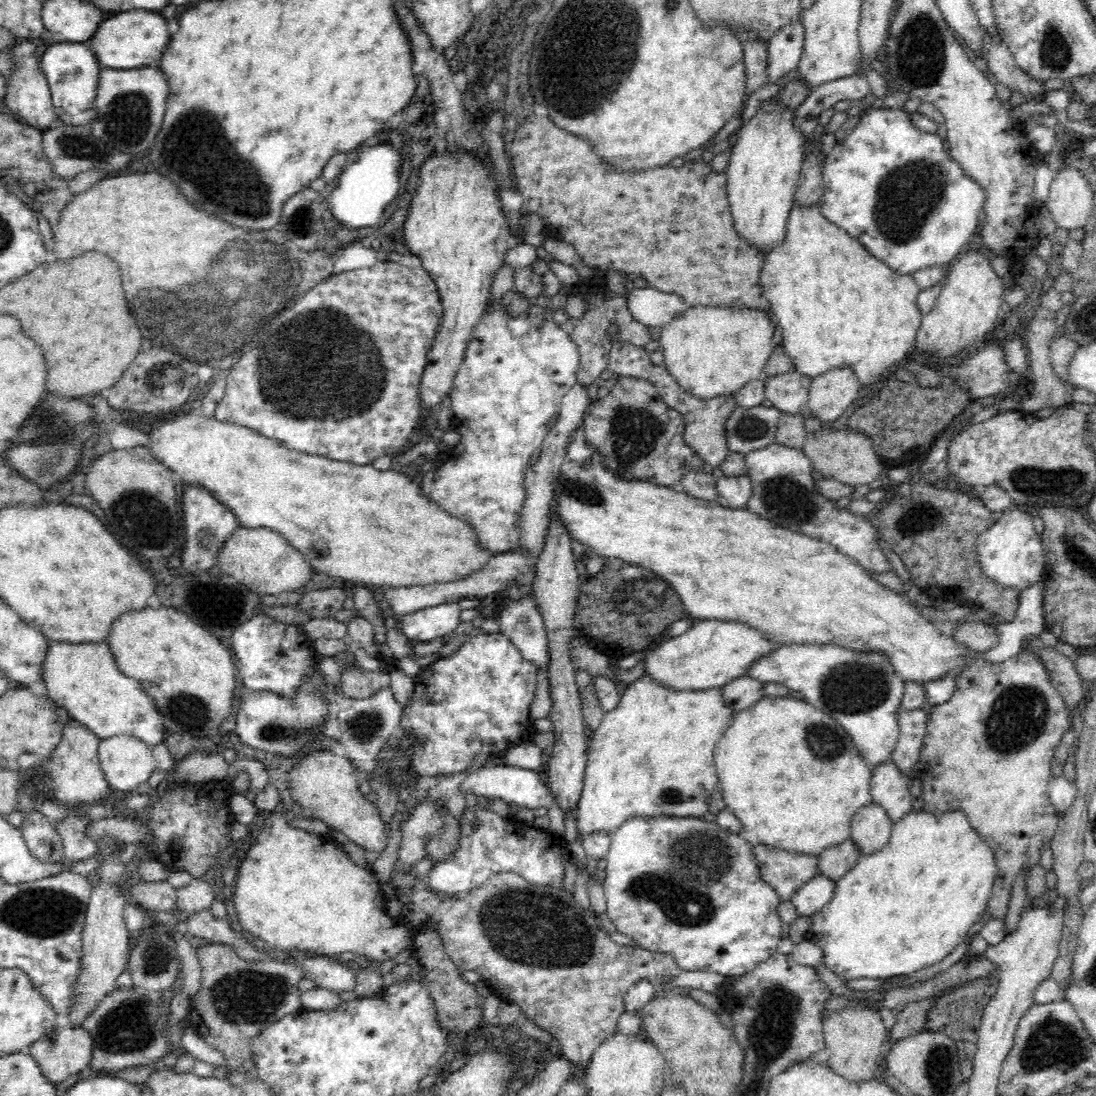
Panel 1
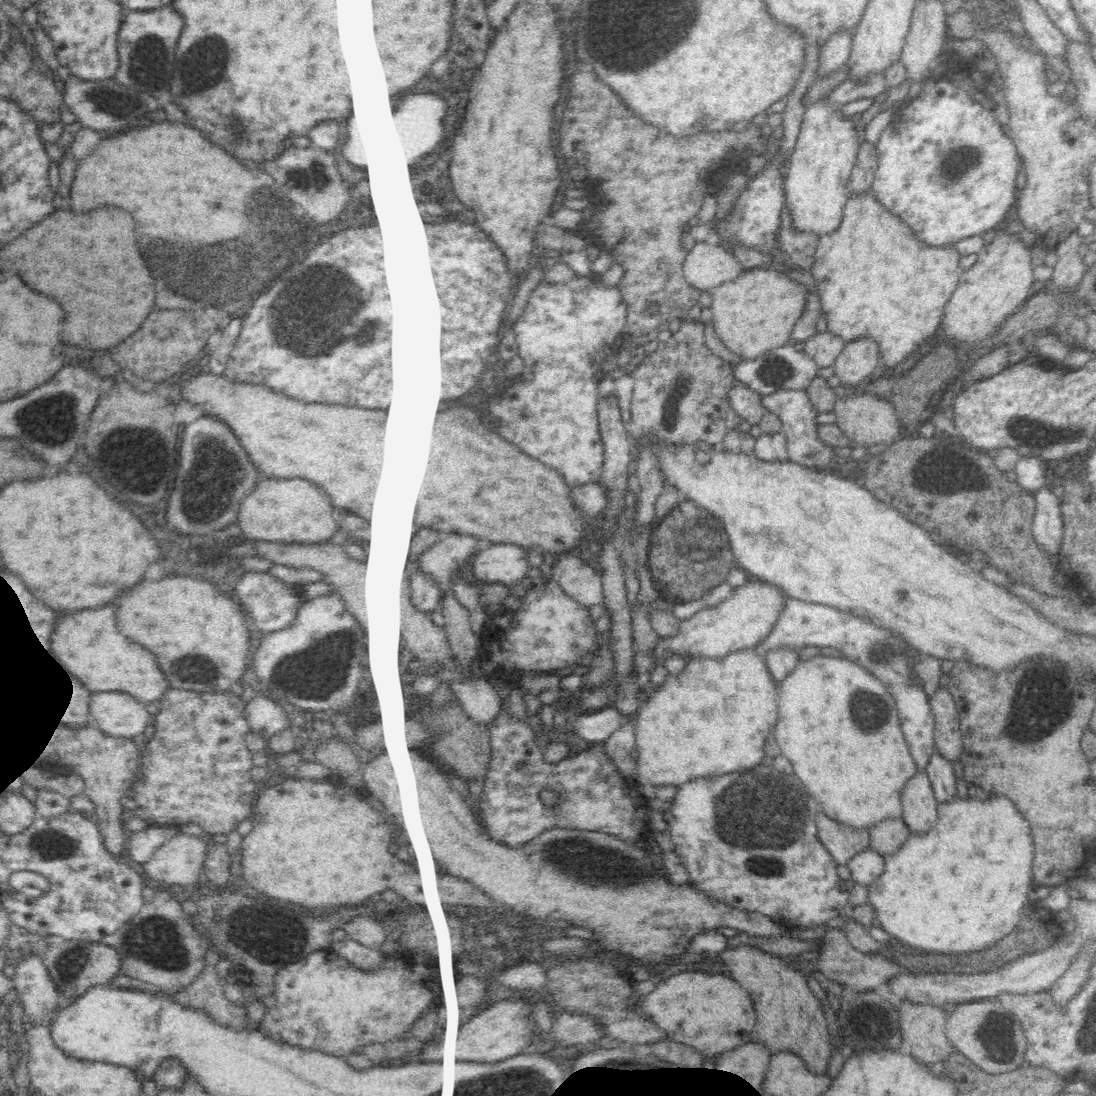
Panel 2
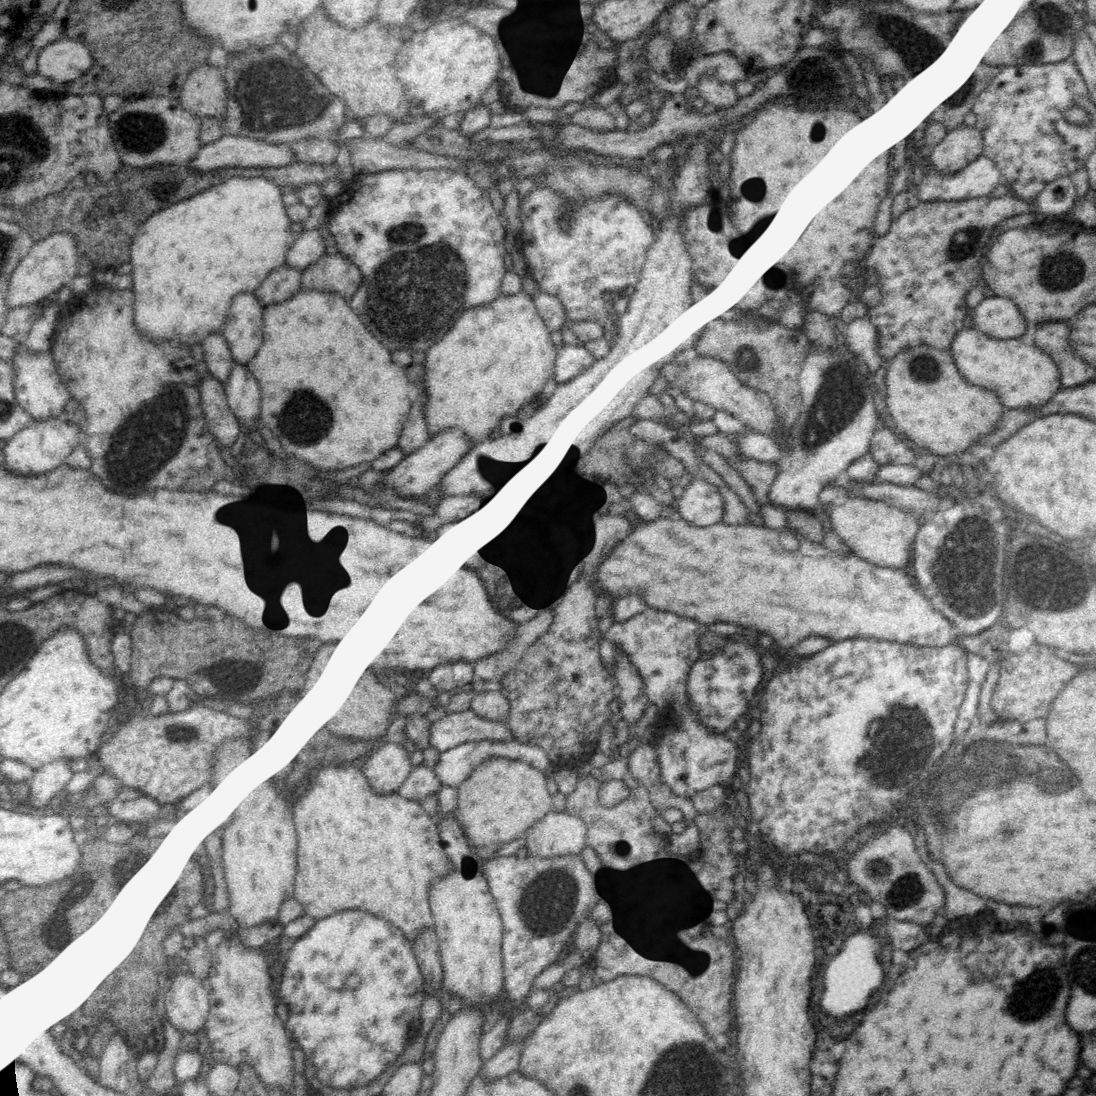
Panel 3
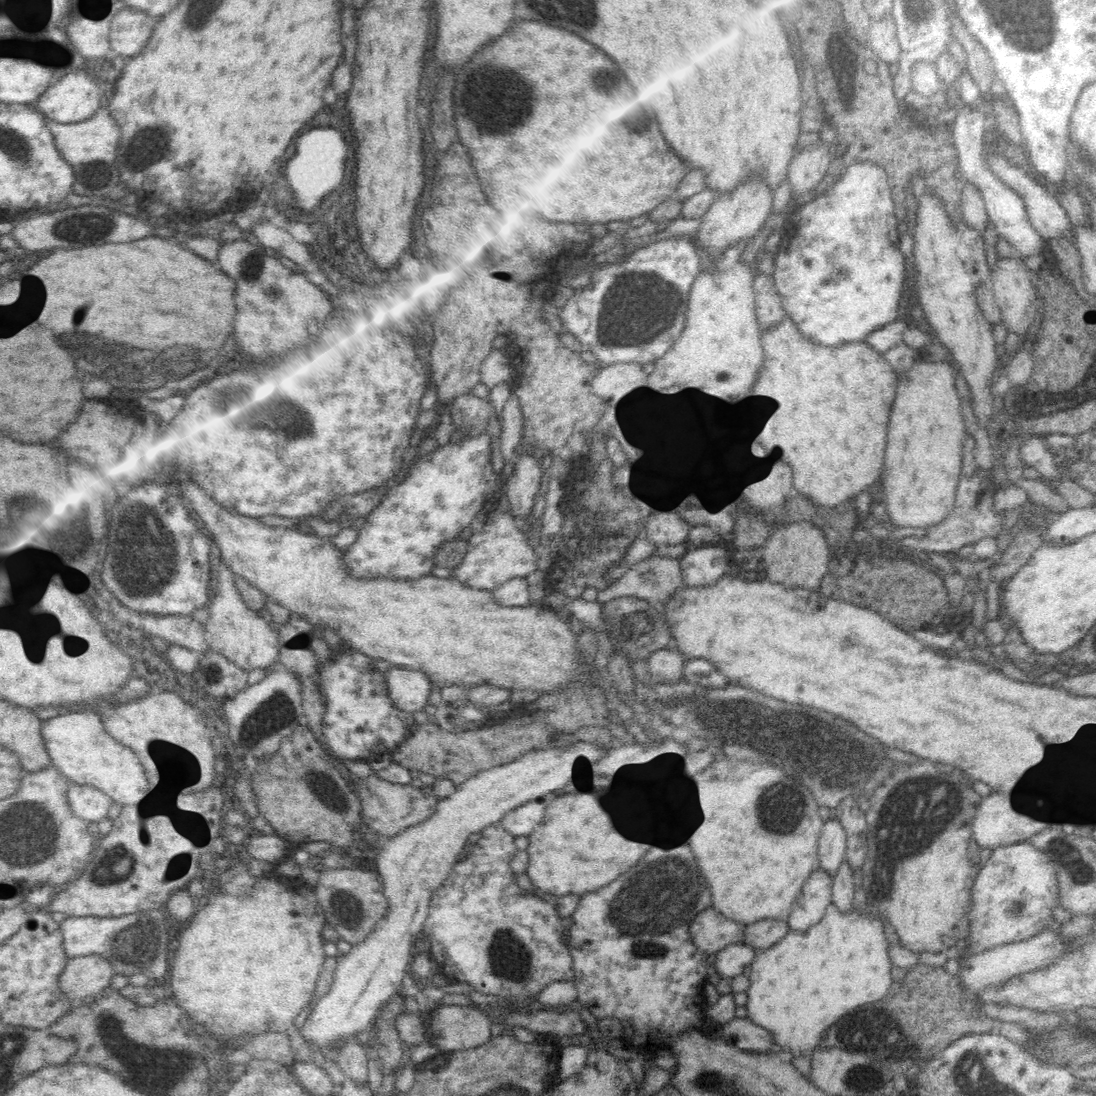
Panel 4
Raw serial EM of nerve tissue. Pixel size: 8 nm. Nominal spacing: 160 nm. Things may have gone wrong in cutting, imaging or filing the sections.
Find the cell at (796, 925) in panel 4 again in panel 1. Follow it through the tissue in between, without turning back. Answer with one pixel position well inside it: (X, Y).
(870, 830)

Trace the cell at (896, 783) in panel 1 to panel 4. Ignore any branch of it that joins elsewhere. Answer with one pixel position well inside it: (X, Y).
(842, 892)

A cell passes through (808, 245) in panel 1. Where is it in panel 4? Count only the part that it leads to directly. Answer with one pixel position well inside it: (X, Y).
(820, 410)

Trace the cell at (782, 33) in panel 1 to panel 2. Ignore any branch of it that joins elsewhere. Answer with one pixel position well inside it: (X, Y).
(835, 53)

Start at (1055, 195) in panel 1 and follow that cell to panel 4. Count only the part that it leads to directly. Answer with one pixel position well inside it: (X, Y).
(1012, 286)

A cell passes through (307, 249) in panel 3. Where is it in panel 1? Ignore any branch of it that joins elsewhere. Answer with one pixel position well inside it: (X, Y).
(811, 899)

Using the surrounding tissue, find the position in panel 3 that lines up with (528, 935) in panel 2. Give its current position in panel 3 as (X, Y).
(596, 123)

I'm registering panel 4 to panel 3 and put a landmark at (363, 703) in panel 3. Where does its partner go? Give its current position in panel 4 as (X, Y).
(794, 540)

